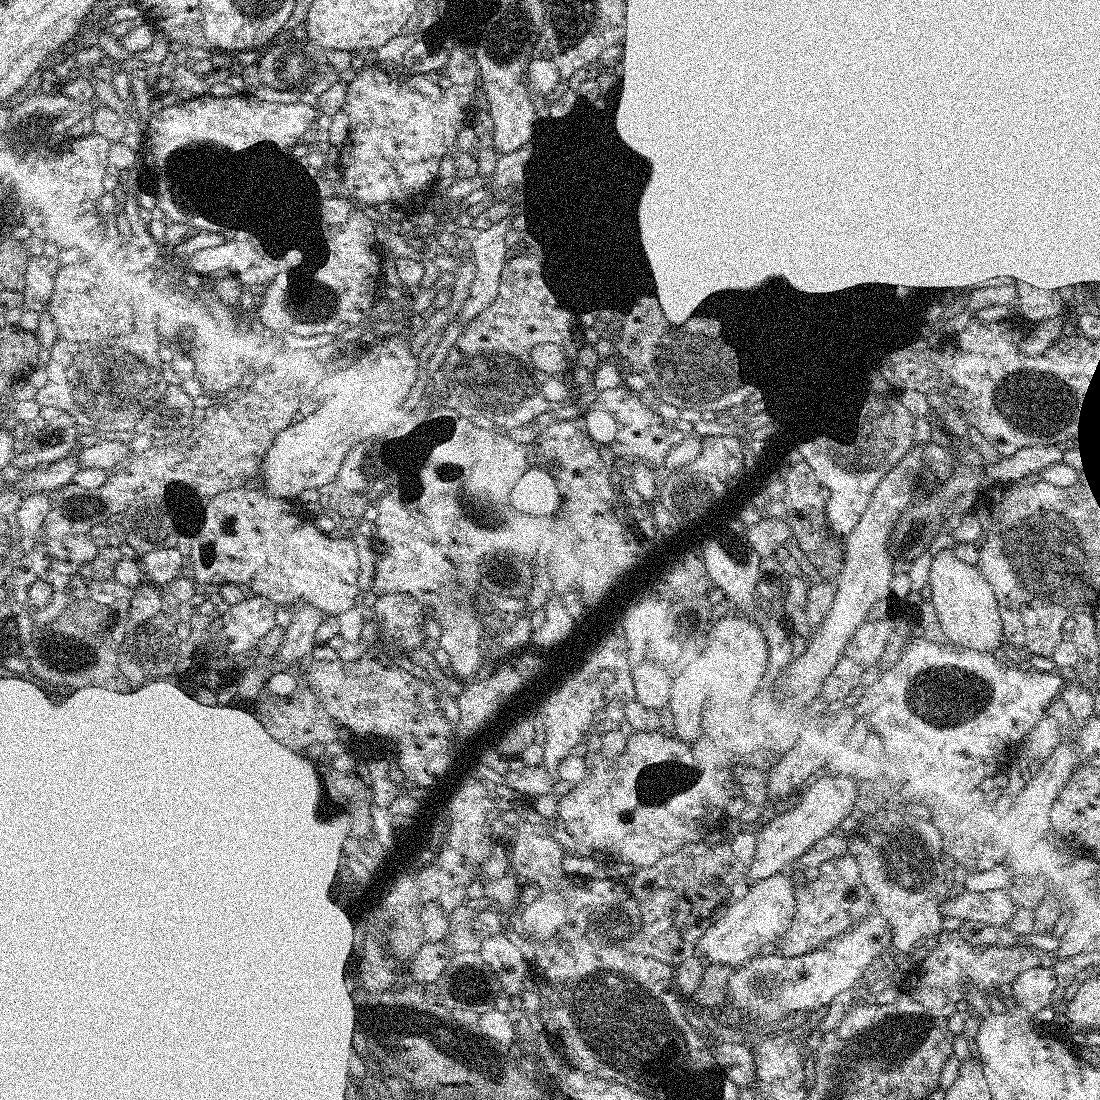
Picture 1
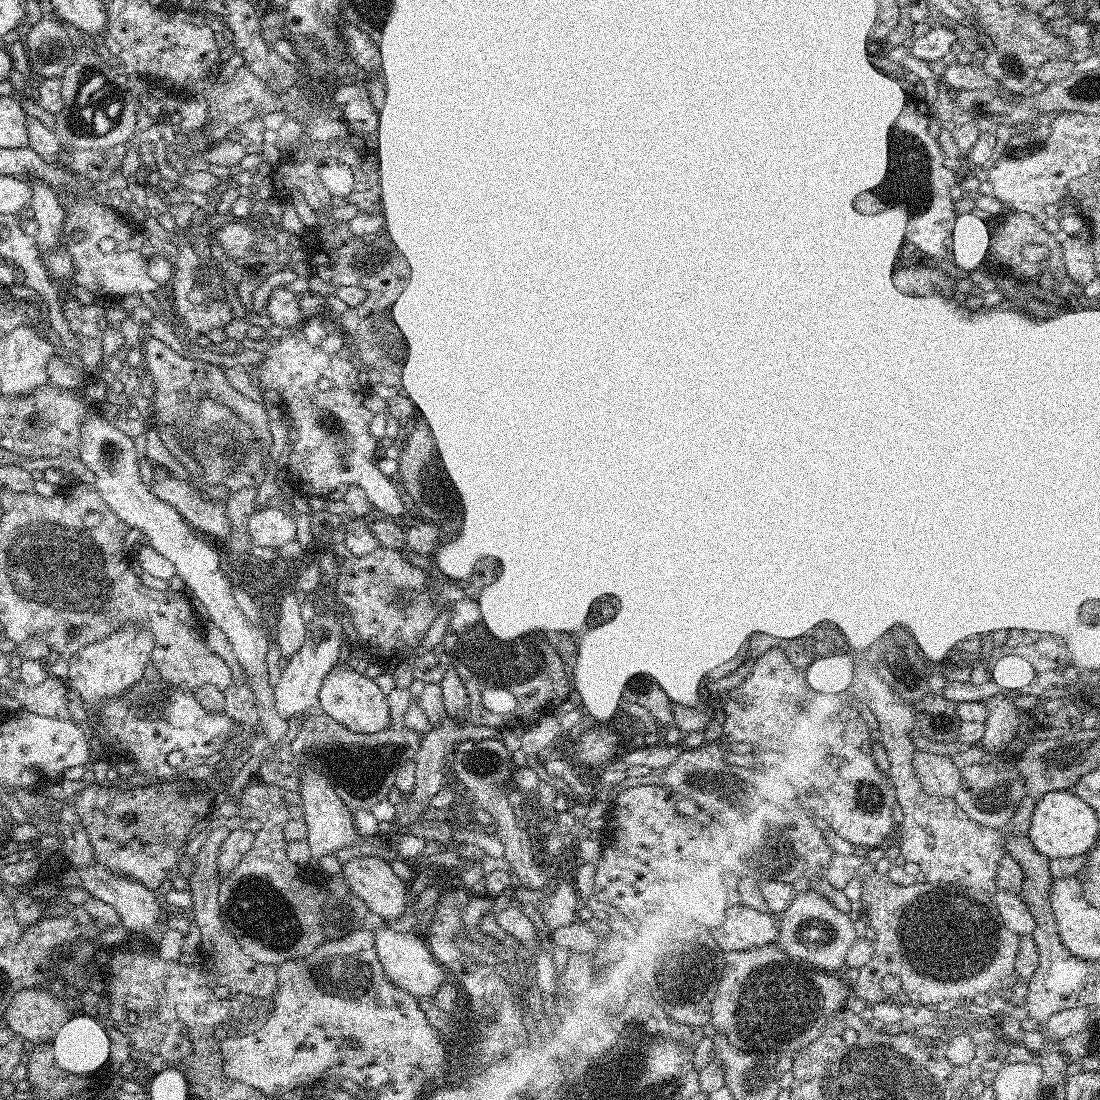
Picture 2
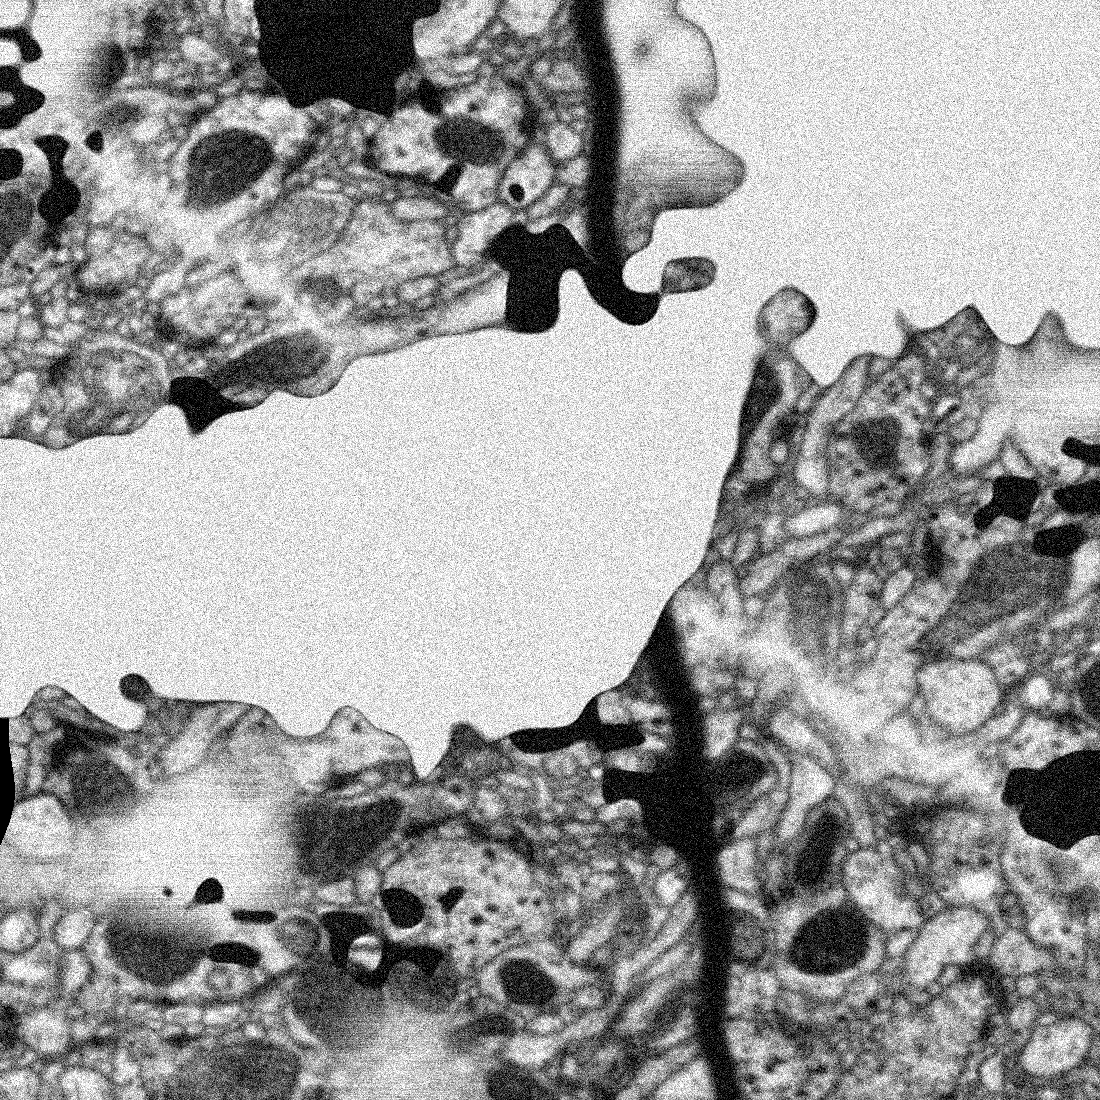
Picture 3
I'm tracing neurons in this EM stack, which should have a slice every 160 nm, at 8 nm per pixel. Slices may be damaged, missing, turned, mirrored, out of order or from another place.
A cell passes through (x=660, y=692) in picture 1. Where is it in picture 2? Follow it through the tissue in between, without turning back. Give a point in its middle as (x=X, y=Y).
(x=442, y=740)

